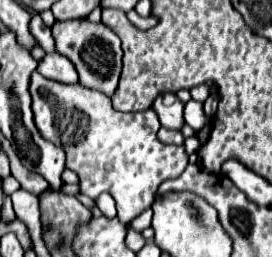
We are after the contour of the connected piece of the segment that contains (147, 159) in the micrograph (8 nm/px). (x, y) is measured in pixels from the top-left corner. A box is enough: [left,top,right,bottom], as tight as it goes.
[29,72,189,224]

